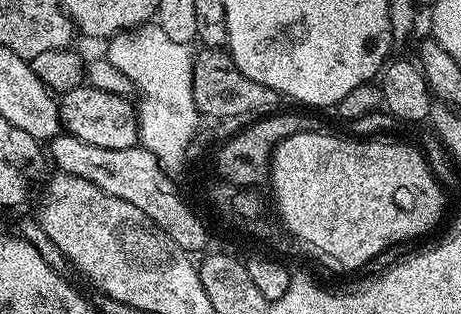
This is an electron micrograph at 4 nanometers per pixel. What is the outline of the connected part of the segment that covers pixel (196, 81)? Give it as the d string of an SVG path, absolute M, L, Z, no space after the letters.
M224 48L196 50L193 58L193 107L206 118L218 117L225 121L228 117L245 117L256 119L268 117L282 108L283 98L271 87L263 87L263 83L255 83L255 79L247 79L235 67L232 55Z

